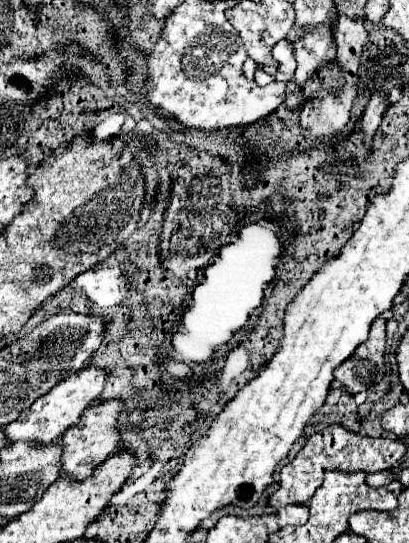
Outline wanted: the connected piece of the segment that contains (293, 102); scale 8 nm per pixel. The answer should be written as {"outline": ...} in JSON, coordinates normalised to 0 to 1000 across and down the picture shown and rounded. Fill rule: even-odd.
{"outline":[[[724,153],[704,157],[704,175],[699,175],[699,197],[724,201],[738,190],[738,164]]]}

